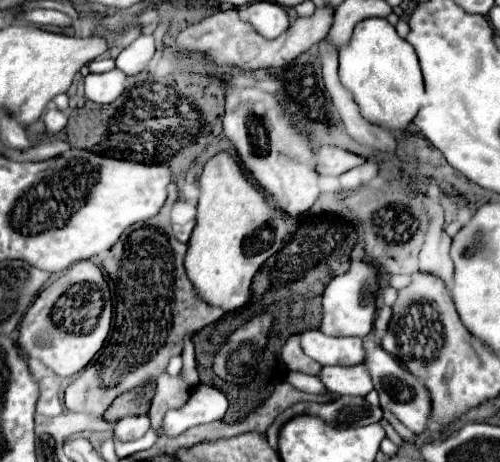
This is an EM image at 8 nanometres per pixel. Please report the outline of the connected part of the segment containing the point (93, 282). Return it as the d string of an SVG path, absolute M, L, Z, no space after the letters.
M82 260L68 268L58 280L46 286L28 308L22 324L18 346L26 358L40 360L56 376L74 376L102 348L112 320L112 300L100 268Z

